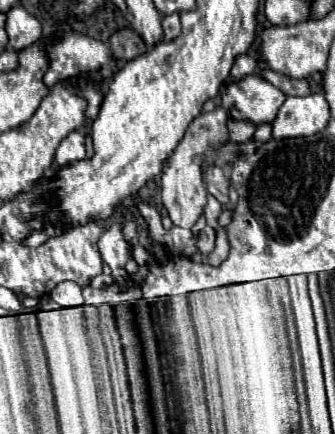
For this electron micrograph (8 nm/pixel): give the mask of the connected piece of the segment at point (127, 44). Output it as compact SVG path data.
M125 28L125 30L119 30L111 36L111 52L115 56L115 60L119 62L129 62L141 54L147 52L147 46L143 42L143 38L131 30L131 28Z

